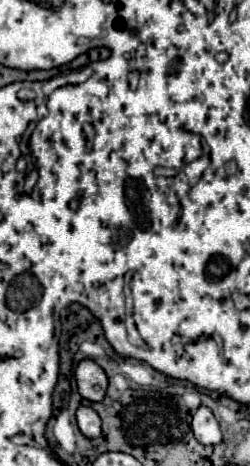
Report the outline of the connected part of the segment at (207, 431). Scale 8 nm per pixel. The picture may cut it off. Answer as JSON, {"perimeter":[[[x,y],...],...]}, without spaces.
{"perimeter":[[[200,405],[198,411],[194,413],[192,431],[194,431],[194,437],[202,445],[214,445],[214,443],[220,443],[222,441],[220,425],[218,425],[214,413],[208,407],[204,407],[204,405]]]}

